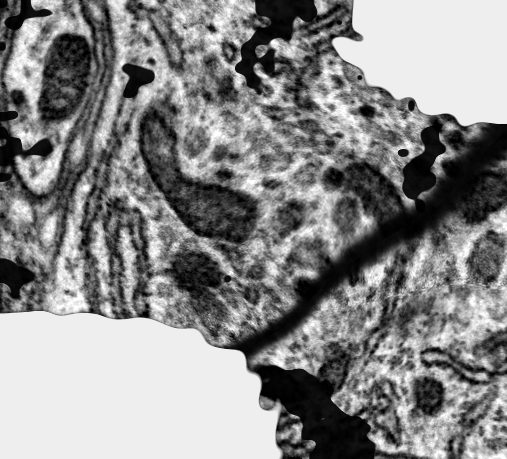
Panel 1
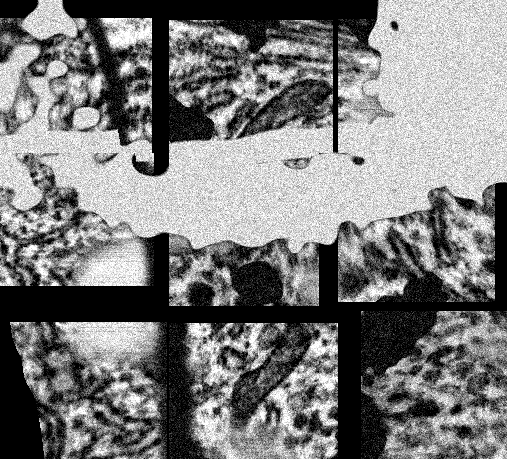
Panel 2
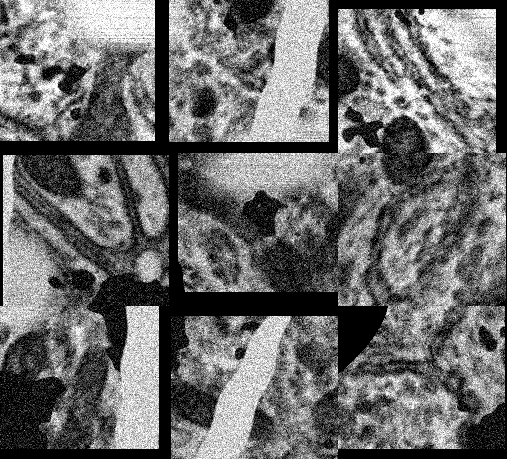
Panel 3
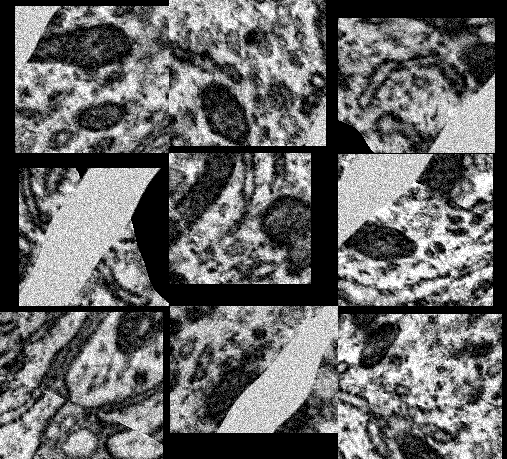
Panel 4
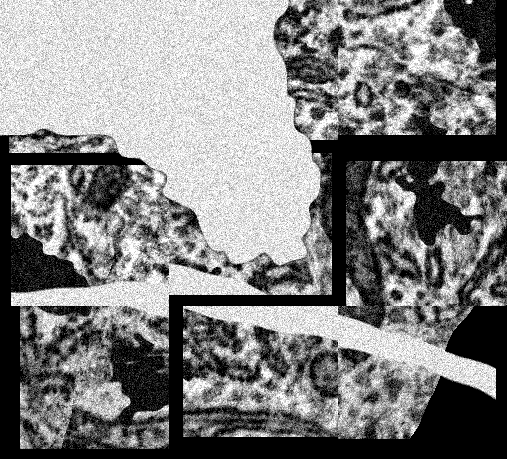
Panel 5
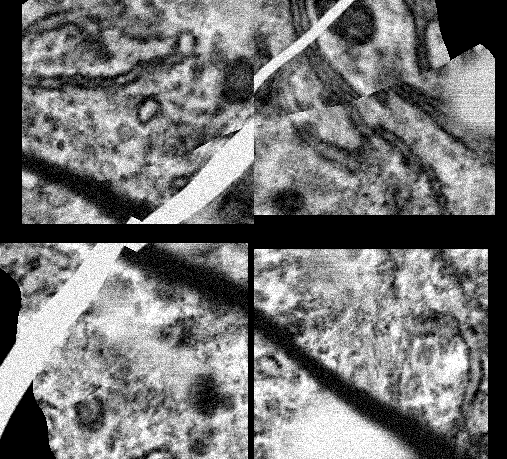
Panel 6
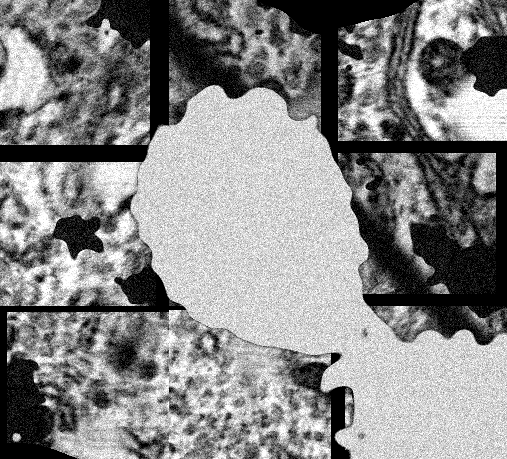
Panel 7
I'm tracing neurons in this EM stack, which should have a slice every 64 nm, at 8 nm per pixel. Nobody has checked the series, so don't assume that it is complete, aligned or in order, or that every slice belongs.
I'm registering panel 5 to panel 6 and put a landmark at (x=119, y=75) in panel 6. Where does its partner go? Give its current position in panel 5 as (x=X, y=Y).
(x=473, y=286)

